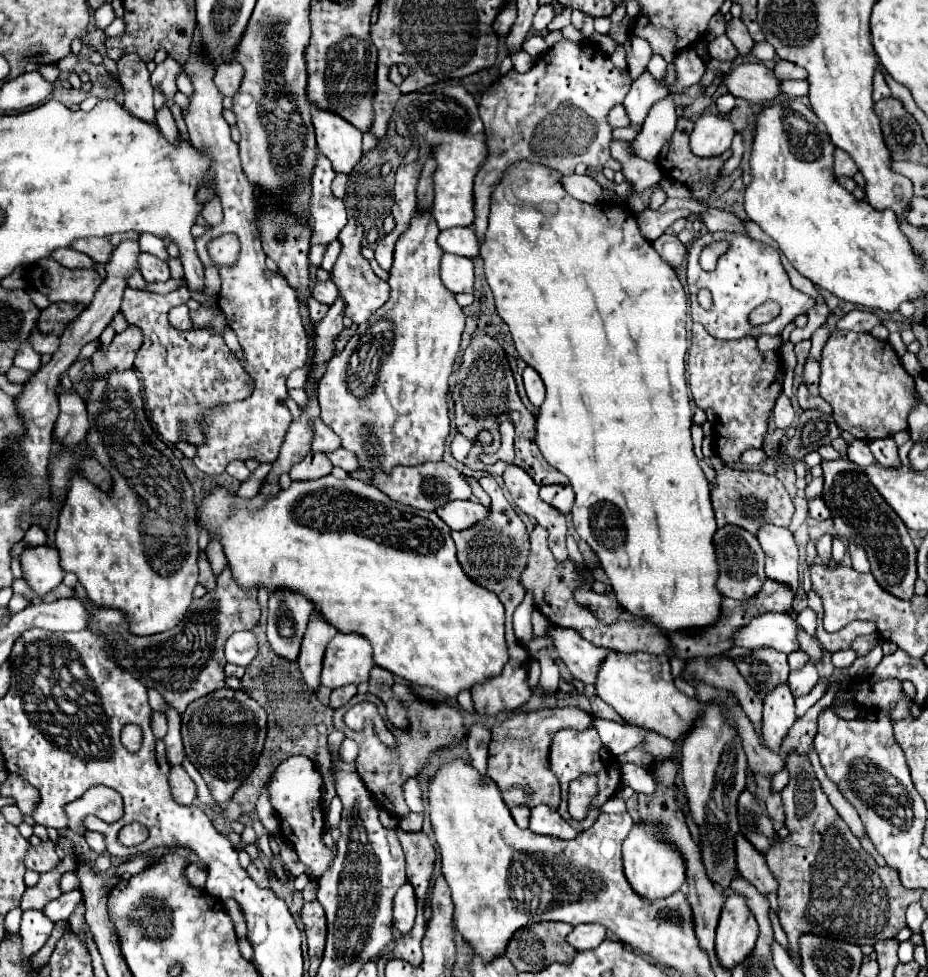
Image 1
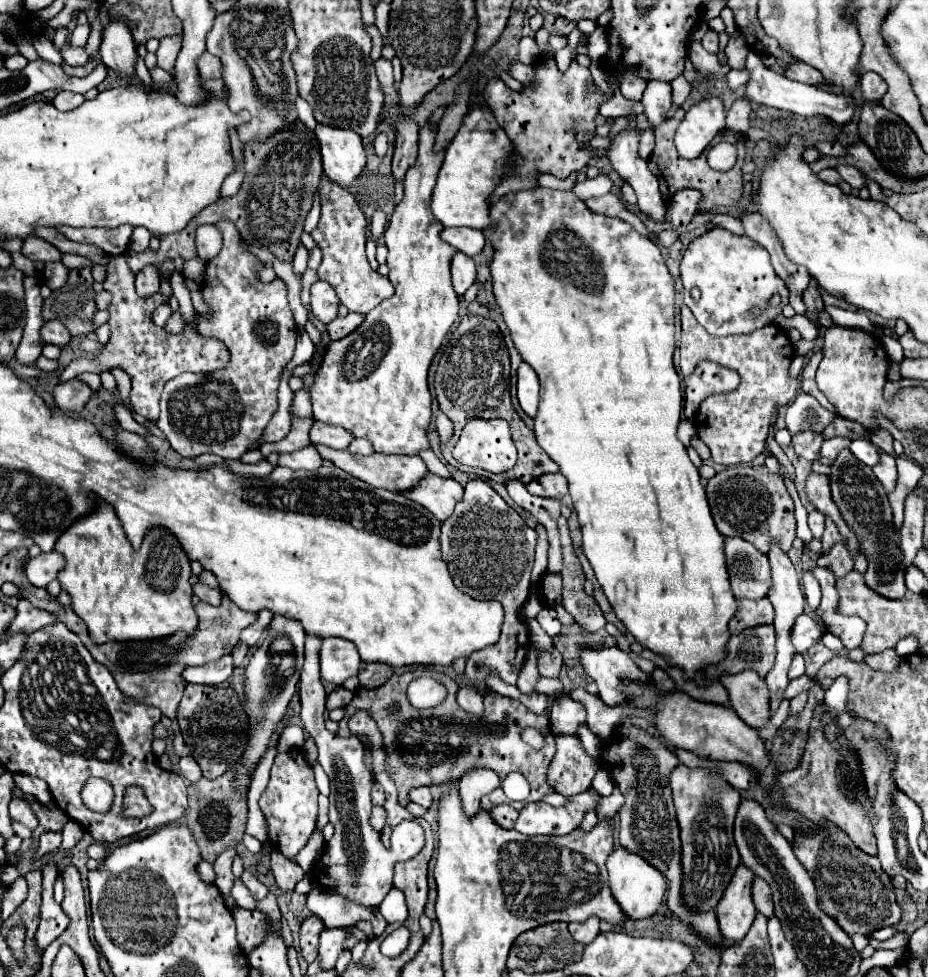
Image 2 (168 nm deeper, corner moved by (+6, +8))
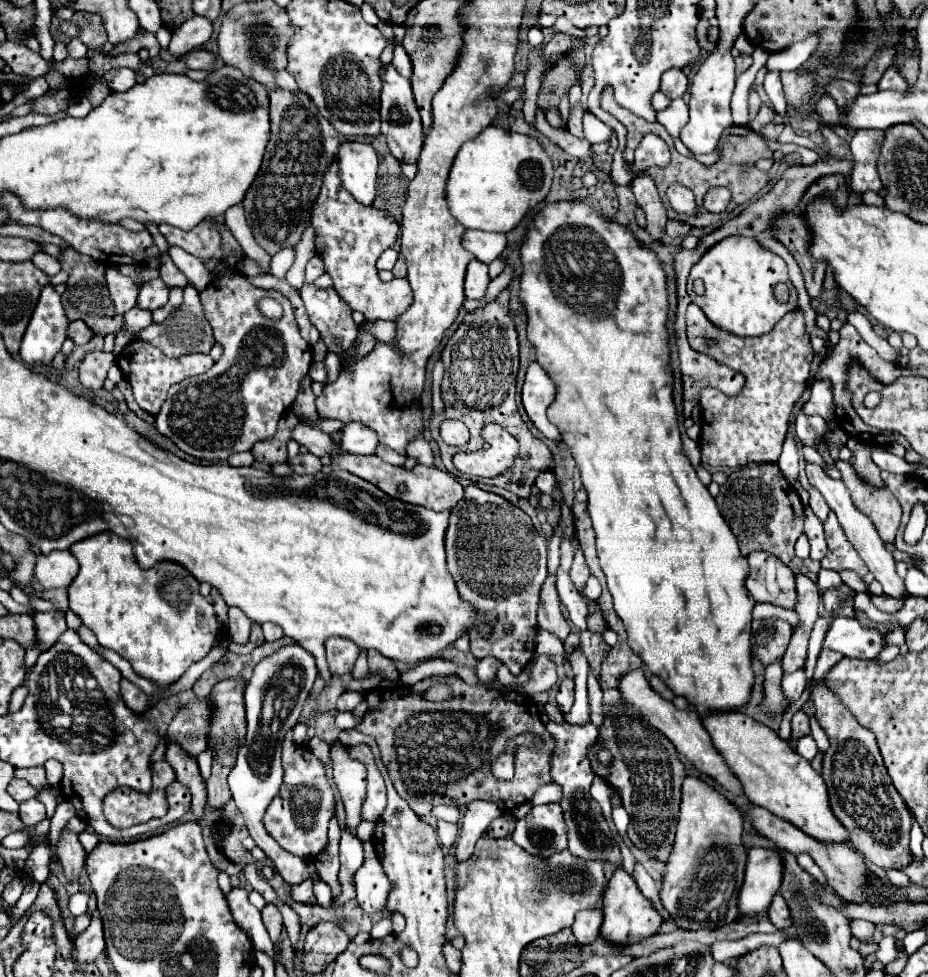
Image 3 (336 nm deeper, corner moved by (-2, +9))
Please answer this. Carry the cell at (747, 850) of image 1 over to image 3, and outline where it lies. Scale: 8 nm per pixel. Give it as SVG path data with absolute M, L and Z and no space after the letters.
M776 895L770 903L770 909L768 909L768 917L770 921L776 925L776 929L786 929L788 927L788 921L790 921L790 911L788 911L788 905L786 901L782 899L782 895Z

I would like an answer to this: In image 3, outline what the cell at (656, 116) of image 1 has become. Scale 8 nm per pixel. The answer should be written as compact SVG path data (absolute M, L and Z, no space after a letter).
M670 69L662 75L662 85L660 91L668 97L668 99L676 99L682 97L688 89L688 79L680 69Z

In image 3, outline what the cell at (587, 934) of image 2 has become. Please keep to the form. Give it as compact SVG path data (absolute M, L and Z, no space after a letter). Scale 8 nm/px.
M590 909L590 911L580 911L576 915L576 921L572 925L572 931L578 939L578 943L594 943L600 937L600 927L602 927L602 911L600 909Z

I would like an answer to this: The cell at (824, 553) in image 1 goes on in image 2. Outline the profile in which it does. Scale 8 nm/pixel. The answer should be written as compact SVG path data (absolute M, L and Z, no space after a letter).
M810 510L810 514L808 514L808 526L810 526L814 538L820 538L822 532L824 532L824 514L818 512L818 510Z

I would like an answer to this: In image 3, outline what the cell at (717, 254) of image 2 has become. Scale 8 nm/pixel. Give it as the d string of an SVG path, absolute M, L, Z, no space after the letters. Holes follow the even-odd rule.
M728 237L710 247L702 259L692 267L688 277L688 295L704 311L712 325L740 337L764 335L790 311L798 307L796 289L788 279L788 269L782 257L770 249L758 245L752 237ZM694 279L702 279L706 293L700 297L692 291ZM786 283L790 289L790 301L780 303L774 295L774 287Z

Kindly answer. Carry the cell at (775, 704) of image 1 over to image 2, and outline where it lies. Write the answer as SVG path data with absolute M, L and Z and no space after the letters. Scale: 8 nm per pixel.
M772 544L770 552L768 552L768 560L770 560L770 566L772 566L772 592L770 592L770 602L776 610L776 616L774 616L774 628L776 628L776 664L774 668L768 672L766 676L766 682L768 682L768 688L770 688L770 694L772 694L772 712L776 712L778 704L780 704L780 696L784 692L784 688L788 686L788 668L792 664L792 658L796 656L796 648L792 646L790 642L790 634L792 634L792 628L794 628L794 622L796 618L804 612L804 606L806 606L806 596L802 592L802 586L800 586L800 574L794 570L794 564L790 562L790 558L780 550L778 544Z

